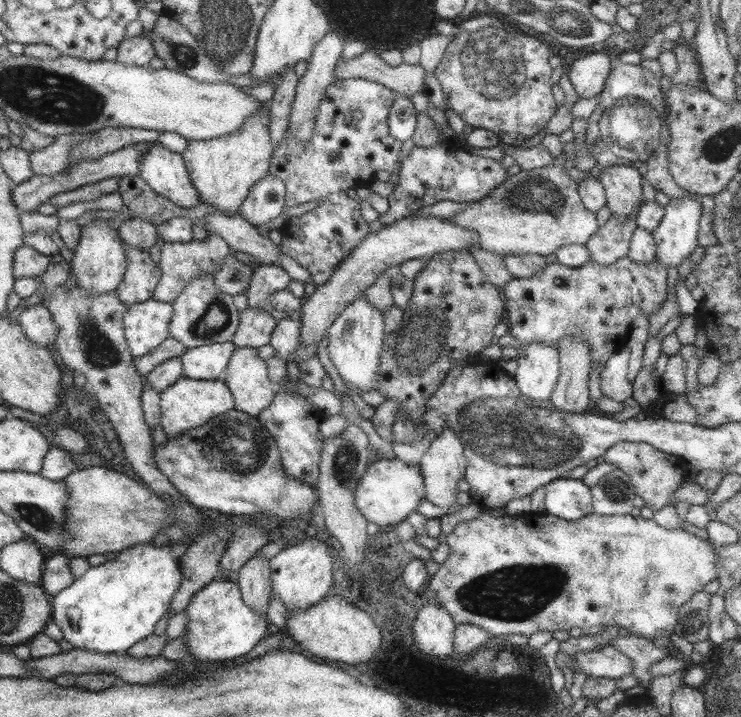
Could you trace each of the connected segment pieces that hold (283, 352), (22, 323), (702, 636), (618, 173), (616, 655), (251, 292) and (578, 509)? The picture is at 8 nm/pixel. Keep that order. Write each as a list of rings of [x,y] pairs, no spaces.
[[[285,317],[278,320],[270,334],[268,345],[271,346],[274,356],[279,360],[292,360],[298,347],[300,322],[298,319]]]
[[[41,303],[24,308],[18,316],[17,323],[26,333],[26,337],[33,342],[38,342],[41,346],[55,345],[58,328],[51,313]]]
[[[701,590],[678,609],[678,620],[673,632],[691,644],[708,639],[707,609],[710,595]]]
[[[610,166],[602,170],[599,180],[605,190],[606,206],[611,211],[611,217],[618,221],[624,221],[634,210],[639,209],[641,200],[641,178],[639,178],[637,168],[631,166]]]
[[[610,645],[596,647],[571,656],[579,670],[573,671],[595,678],[619,679],[623,676],[634,675],[631,659],[621,654]]]
[[[277,264],[255,265],[250,283],[242,292],[247,297],[247,307],[260,308],[273,314],[275,310],[268,303],[269,295],[283,290],[291,279]]]
[[[557,478],[544,486],[544,512],[566,521],[593,513],[592,495],[580,480]]]

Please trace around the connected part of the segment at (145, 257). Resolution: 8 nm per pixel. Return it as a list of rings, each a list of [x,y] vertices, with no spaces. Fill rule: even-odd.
[[[123,243],[126,270],[122,282],[114,290],[117,297],[129,308],[138,302],[149,301],[162,277],[162,270],[151,262],[147,249],[135,248]]]

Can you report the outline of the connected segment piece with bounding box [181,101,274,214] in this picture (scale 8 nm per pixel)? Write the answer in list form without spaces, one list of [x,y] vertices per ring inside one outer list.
[[[269,102],[261,103],[258,106],[258,112],[250,114],[250,117],[247,117],[233,133],[227,133],[221,137],[207,140],[187,141],[187,145],[181,155],[184,159],[190,181],[199,193],[199,202],[201,204],[207,204],[207,206],[214,207],[216,210],[227,211],[232,214],[245,201],[247,193],[254,186],[254,182],[261,180],[269,172],[270,157],[273,156],[274,152],[268,129],[270,116]]]

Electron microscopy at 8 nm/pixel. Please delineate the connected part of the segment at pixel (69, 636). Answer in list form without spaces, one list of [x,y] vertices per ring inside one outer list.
[[[144,543],[116,553],[115,557],[97,566],[90,566],[77,580],[67,588],[51,597],[54,622],[63,637],[73,649],[85,649],[101,654],[125,654],[131,645],[137,644],[155,628],[155,622],[170,610],[169,602],[173,600],[182,580],[182,571],[178,559],[171,556],[168,546],[155,547]]]

